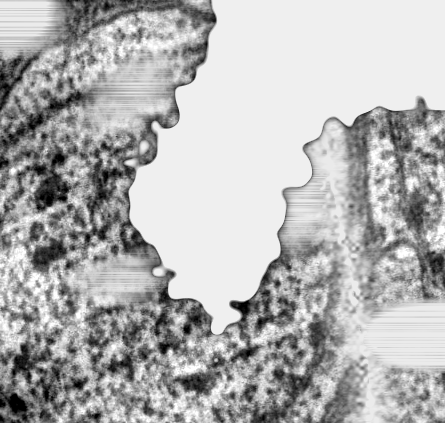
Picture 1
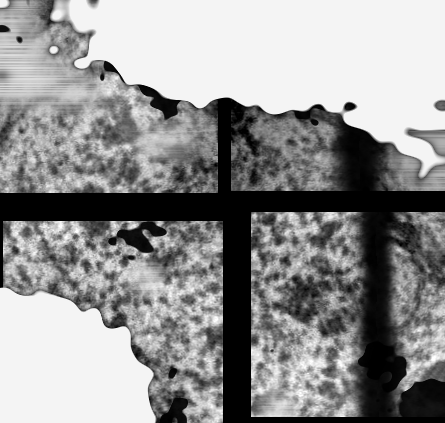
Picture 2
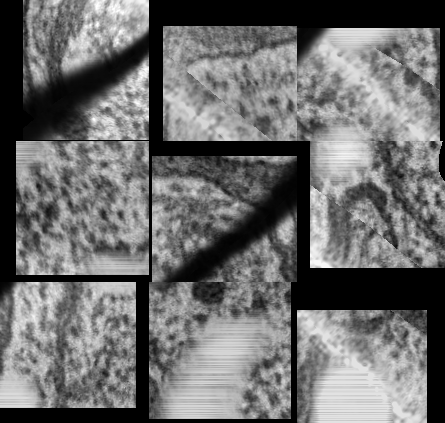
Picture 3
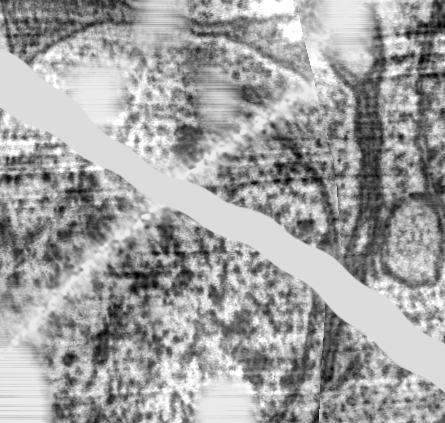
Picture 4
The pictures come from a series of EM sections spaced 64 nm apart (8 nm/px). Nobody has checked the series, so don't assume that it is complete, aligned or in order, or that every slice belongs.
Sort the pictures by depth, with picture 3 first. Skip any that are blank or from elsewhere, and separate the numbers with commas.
3, 4, 2, 1

